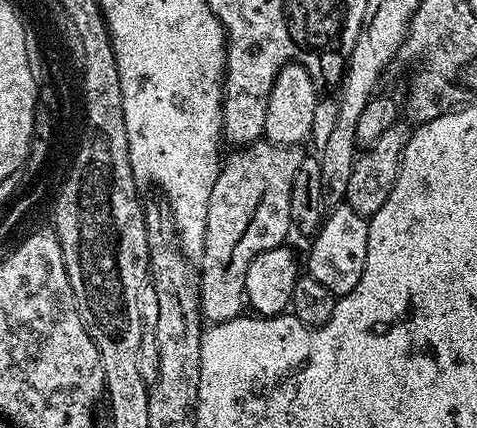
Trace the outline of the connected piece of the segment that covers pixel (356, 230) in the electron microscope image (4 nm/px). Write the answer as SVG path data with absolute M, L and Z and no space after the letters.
M340 203L323 217L318 232L314 234L315 242L307 253L306 276L329 287L336 299L353 291L353 287L357 287L357 279L361 279L361 271L365 271L365 255L369 247L367 223L368 218L357 215L357 211L353 211L345 203Z

